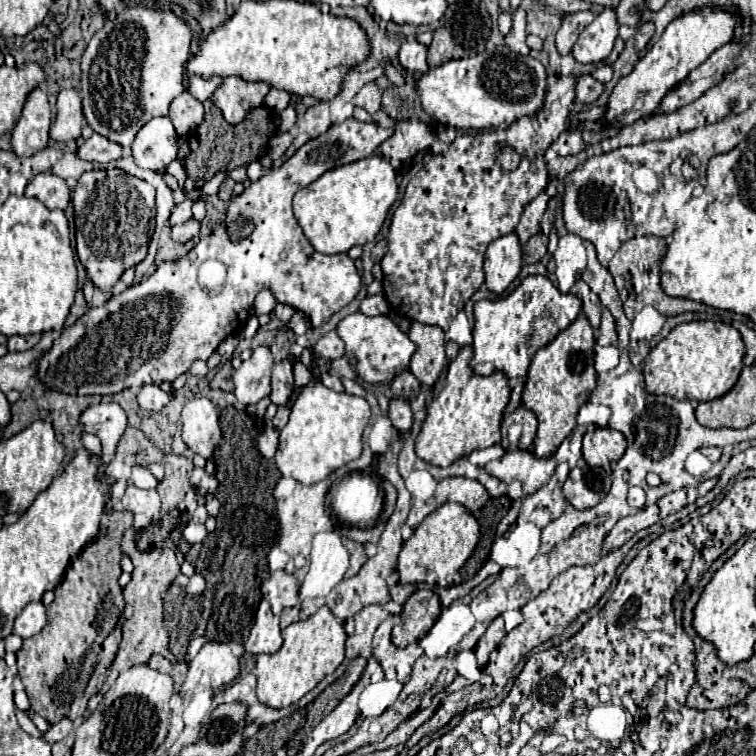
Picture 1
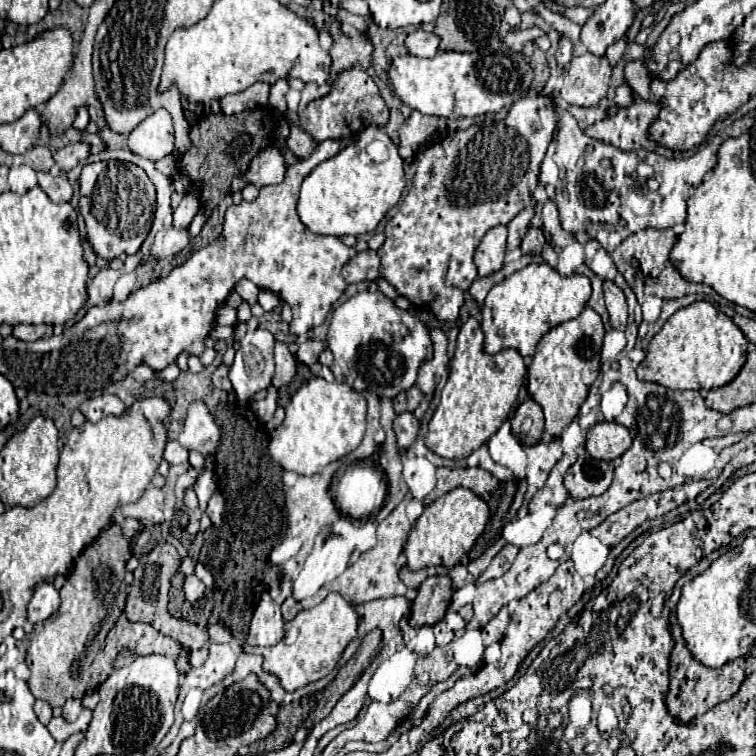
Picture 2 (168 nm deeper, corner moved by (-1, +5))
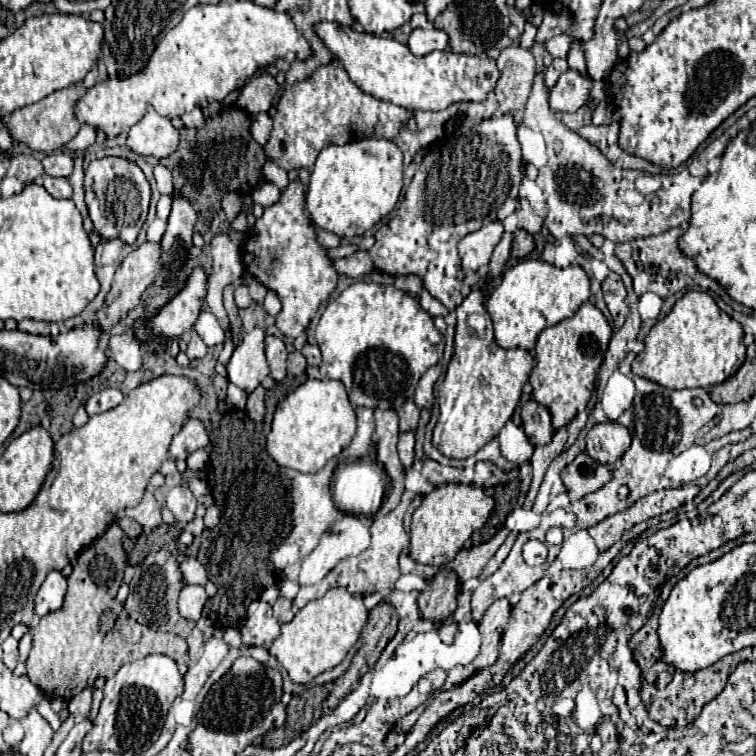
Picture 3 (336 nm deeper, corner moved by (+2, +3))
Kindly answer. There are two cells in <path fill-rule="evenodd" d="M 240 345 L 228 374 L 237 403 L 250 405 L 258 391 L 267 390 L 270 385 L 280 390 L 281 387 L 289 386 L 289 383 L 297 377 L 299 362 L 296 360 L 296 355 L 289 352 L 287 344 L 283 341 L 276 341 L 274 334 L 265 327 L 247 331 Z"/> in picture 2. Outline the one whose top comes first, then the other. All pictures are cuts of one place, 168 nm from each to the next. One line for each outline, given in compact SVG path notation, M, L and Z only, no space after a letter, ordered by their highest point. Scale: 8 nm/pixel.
M263 326L246 332L228 374L237 403L250 405L258 391L272 385L276 342Z
M277 341L274 347L274 364L275 373L272 380L272 385L278 390L281 387L289 386L289 383L297 377L296 355L292 355L287 348L287 344L283 341Z

